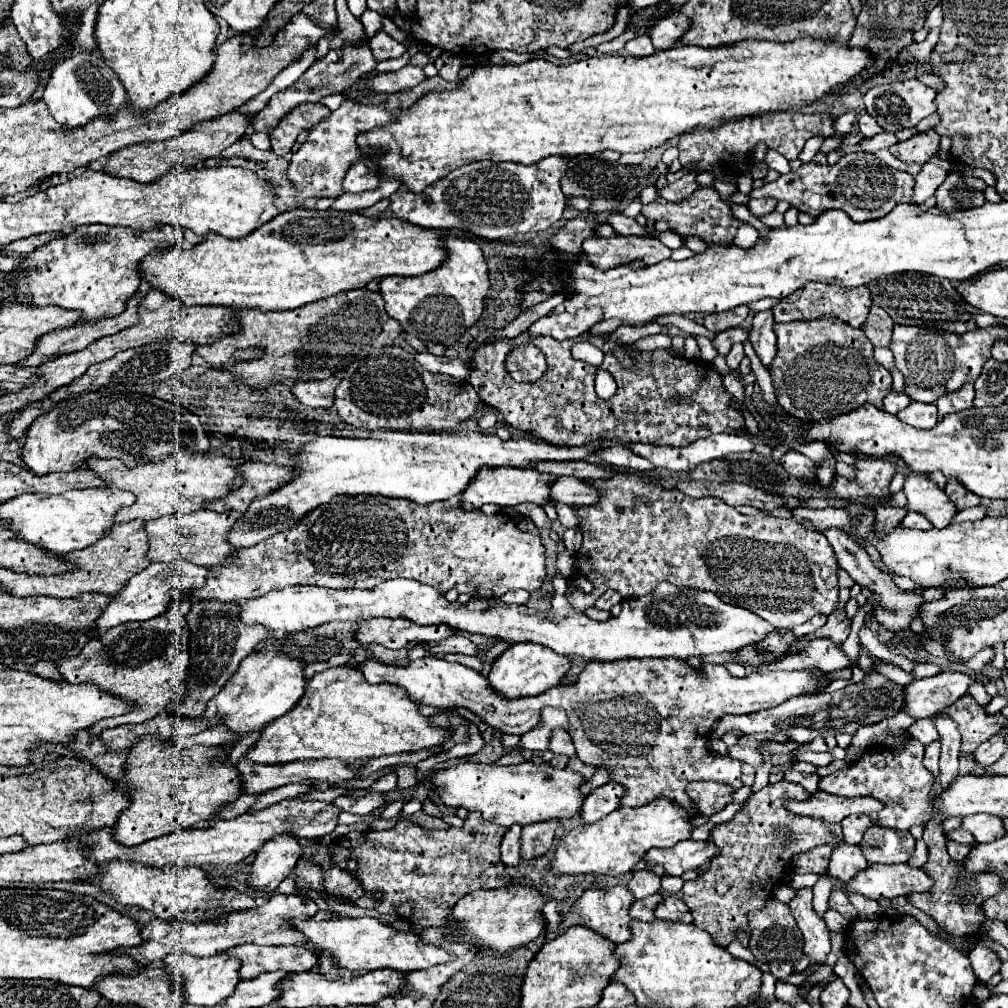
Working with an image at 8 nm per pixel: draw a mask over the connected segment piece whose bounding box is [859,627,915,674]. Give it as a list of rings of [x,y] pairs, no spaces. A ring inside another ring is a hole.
[[[862,627],[860,629],[859,640],[860,644],[862,644],[872,655],[876,656],[877,658],[885,660],[889,663],[893,663],[907,673],[911,674],[913,672],[915,667],[914,662],[901,654],[895,653],[889,647],[881,644],[869,628]]]

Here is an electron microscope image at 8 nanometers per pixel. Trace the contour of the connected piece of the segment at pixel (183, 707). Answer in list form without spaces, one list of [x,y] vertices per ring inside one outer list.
[[[207,601],[207,603],[195,603],[187,615],[191,639],[189,639],[189,675],[185,681],[185,691],[181,693],[181,701],[171,701],[167,705],[167,711],[173,711],[185,719],[197,719],[203,713],[203,707],[207,707],[207,701],[215,697],[227,679],[237,671],[241,659],[249,655],[263,639],[271,635],[265,627],[243,627],[239,623],[239,615],[235,615],[235,603],[223,603],[223,601]]]

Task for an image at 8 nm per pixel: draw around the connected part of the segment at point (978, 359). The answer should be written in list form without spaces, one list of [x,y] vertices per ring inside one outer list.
[[[895,325],[889,349],[895,355],[895,367],[905,377],[905,393],[913,401],[935,403],[941,395],[953,393],[979,377],[983,363],[991,357],[989,349],[995,339],[1007,339],[1007,331],[1003,327],[989,327],[965,335],[955,335],[946,331],[933,333],[923,327]]]

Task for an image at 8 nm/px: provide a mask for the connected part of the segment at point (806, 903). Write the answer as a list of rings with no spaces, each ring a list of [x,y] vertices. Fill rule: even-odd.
[[[803,887],[797,889],[795,897],[787,901],[787,907],[791,909],[803,939],[805,939],[805,953],[811,957],[813,963],[823,963],[829,949],[831,949],[831,939],[829,939],[829,929],[825,925],[825,919],[813,909],[813,893],[811,889]]]

